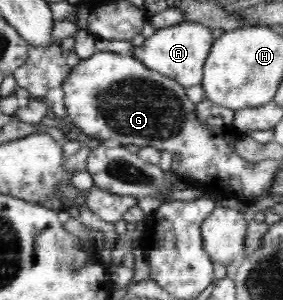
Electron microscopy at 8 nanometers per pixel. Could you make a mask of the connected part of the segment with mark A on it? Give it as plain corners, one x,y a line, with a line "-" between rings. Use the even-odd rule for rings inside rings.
184,21
176,26
156,29
150,38
145,38
142,46
133,46
131,54
134,58
144,63
144,66
162,73
164,76
173,78
186,88
201,84
203,68
207,54
211,50
212,29
200,22

